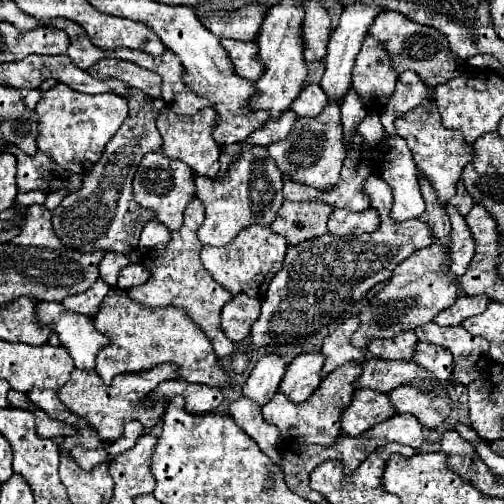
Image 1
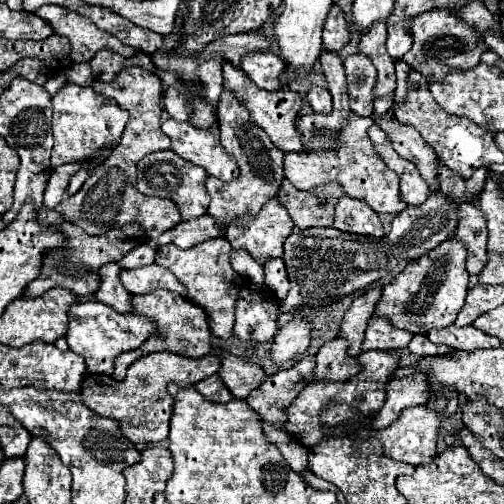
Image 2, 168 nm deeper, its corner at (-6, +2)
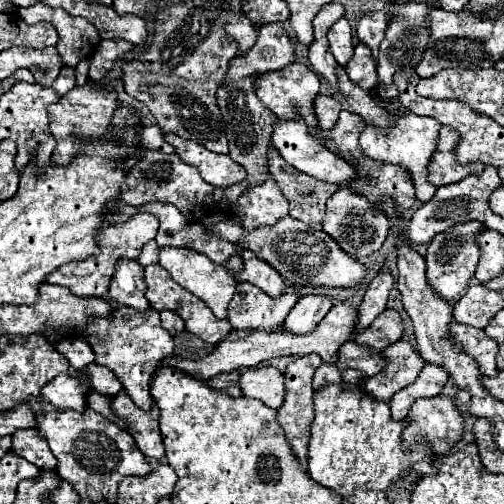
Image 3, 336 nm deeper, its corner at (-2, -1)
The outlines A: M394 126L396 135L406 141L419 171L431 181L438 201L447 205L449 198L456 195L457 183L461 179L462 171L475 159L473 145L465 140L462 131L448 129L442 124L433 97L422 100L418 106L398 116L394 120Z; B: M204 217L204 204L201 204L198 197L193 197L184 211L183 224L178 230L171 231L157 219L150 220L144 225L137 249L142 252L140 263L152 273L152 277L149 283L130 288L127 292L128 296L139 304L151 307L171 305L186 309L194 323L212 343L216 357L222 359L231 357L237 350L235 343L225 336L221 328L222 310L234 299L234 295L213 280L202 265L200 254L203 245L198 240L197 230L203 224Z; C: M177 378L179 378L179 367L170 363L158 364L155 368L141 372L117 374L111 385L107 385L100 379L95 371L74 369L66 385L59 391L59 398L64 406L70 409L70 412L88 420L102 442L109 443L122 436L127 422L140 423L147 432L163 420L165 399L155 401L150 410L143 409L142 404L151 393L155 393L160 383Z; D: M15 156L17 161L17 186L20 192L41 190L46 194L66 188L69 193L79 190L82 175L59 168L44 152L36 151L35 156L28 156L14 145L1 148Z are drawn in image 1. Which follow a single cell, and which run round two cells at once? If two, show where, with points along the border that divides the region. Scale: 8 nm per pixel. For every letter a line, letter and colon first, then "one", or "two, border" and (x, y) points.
A: one
B: two, border (172, 231), (168, 241), (157, 244), (142, 252)
C: one
D: one

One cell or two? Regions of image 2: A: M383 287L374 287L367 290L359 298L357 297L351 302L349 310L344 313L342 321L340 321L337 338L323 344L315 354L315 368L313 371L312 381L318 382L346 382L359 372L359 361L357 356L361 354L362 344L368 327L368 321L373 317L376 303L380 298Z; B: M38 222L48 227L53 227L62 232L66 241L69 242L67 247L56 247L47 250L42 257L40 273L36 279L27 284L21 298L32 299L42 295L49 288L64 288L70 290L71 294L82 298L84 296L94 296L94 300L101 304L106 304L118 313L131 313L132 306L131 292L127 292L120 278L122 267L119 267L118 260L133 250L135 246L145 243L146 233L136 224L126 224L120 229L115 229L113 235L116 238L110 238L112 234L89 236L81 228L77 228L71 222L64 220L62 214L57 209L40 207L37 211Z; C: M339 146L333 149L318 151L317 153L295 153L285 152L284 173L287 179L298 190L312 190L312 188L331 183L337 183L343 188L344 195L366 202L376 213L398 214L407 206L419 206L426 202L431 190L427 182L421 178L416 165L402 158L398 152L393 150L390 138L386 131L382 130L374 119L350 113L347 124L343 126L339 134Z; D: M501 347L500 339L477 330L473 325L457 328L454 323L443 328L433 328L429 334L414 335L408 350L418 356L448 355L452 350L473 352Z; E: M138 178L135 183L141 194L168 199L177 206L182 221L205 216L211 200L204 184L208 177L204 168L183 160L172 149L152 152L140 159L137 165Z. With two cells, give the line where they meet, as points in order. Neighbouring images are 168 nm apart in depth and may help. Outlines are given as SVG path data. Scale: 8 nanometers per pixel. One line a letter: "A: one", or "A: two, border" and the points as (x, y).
A: two, border (338, 337), (343, 338), (347, 342), (346, 351), (351, 356), (356, 357)
B: two, border (117, 262), (108, 263), (98, 271), (99, 283), (93, 294)
C: two, border (375, 123), (367, 130), (367, 135), (377, 154), (397, 177), (399, 197), (407, 205)
D: two, border (424, 335), (432, 342), (448, 345), (452, 349)
E: one

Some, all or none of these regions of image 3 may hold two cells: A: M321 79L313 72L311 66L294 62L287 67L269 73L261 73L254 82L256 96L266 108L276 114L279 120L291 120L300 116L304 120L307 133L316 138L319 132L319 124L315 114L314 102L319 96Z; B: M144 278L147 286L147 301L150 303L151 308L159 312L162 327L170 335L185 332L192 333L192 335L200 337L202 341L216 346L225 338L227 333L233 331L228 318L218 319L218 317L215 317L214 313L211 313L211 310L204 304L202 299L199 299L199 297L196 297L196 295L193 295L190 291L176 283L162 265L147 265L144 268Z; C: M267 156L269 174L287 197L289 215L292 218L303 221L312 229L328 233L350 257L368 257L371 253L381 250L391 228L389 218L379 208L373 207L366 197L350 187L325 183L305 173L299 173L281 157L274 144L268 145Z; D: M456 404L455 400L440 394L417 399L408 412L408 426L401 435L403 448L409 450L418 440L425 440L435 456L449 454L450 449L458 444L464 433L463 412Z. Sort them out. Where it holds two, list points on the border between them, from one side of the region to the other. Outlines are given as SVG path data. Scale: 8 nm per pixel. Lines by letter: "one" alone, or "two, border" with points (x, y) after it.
A: one
B: two, border (159, 312), (164, 309), (172, 310), (183, 322), (183, 327), (186, 331)
C: two, border (339, 186), (325, 204), (324, 214), (321, 218), (322, 229)
D: one

